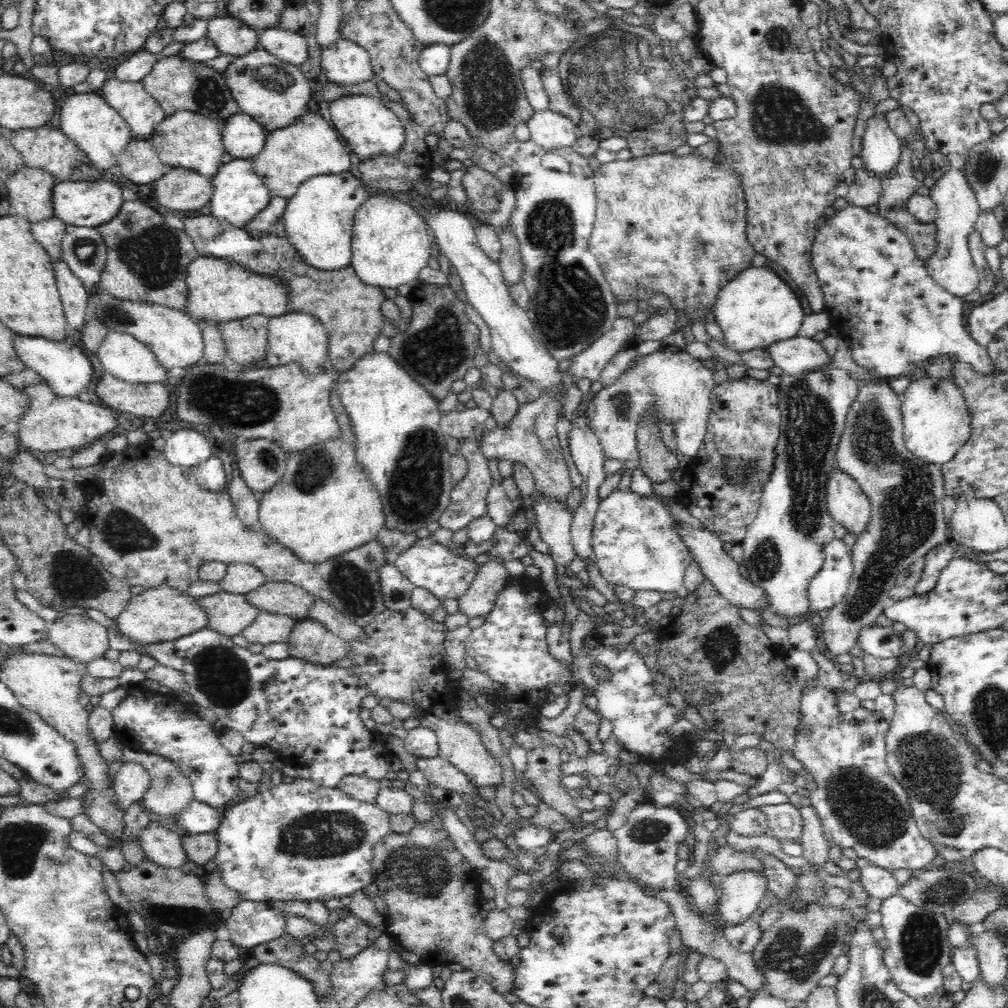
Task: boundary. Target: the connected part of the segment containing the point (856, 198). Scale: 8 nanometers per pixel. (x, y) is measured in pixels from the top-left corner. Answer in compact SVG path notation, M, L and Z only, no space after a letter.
M866 167L856 170L855 181L849 184L844 196L846 201L850 205L864 208L876 205L883 191L881 179L882 177L875 175Z

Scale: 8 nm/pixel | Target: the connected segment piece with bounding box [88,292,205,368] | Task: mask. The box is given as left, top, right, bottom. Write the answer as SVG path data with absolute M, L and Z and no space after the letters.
M88 294L88 308L96 312L94 317L106 325L108 331L128 333L150 348L164 368L190 368L203 360L205 343L200 326L190 316L154 303L130 302L111 294Z

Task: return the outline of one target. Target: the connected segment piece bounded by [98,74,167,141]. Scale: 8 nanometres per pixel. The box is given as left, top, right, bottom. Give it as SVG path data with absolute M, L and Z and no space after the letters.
M113 74L98 92L106 99L106 104L126 119L134 139L150 139L153 128L167 117L158 101L146 92L142 81L120 81Z

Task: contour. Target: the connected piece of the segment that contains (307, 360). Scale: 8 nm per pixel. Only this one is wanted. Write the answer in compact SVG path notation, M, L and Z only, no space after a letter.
M288 312L269 319L267 327L268 346L264 366L277 367L296 362L306 376L316 377L329 364L327 332L318 318L308 313Z

